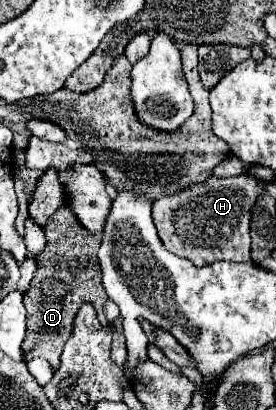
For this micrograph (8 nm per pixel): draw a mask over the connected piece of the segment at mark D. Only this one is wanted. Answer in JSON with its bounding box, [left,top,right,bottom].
[22,204,108,370]

